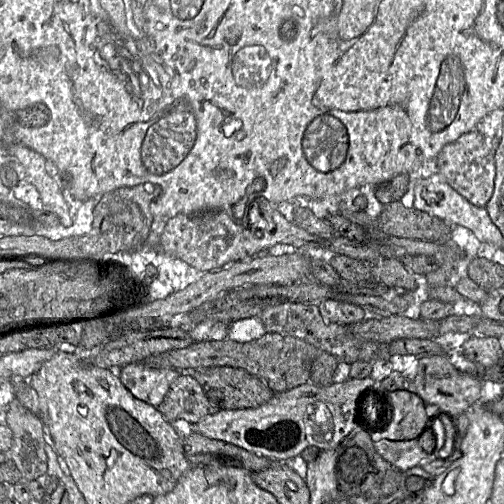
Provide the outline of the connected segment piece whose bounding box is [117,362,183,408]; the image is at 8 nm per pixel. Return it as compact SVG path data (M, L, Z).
M142 362L130 363L117 370L122 384L133 396L155 408L182 372L170 368L151 368Z

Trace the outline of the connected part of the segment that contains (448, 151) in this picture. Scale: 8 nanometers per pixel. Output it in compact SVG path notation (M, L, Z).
M474 129L445 145L435 159L438 173L445 177L453 189L477 207L487 205L493 194L496 175L495 151L491 139L486 139L477 129Z

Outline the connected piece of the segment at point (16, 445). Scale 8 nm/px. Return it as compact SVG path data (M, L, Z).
M19 402L9 404L3 422L12 431L12 445L5 452L22 475L22 480L35 480L47 472L44 428L41 420Z

